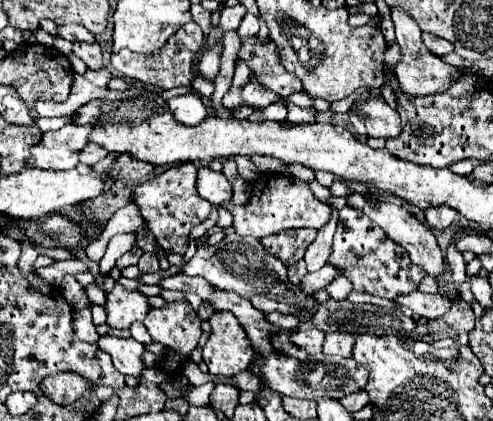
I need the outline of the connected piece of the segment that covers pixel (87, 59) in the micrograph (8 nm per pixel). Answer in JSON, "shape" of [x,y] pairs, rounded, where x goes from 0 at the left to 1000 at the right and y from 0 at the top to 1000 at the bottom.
{"shape":[[[150,102],[146,107],[150,131],[158,131],[183,164],[203,164],[209,159],[209,133],[203,126],[199,102]]]}

